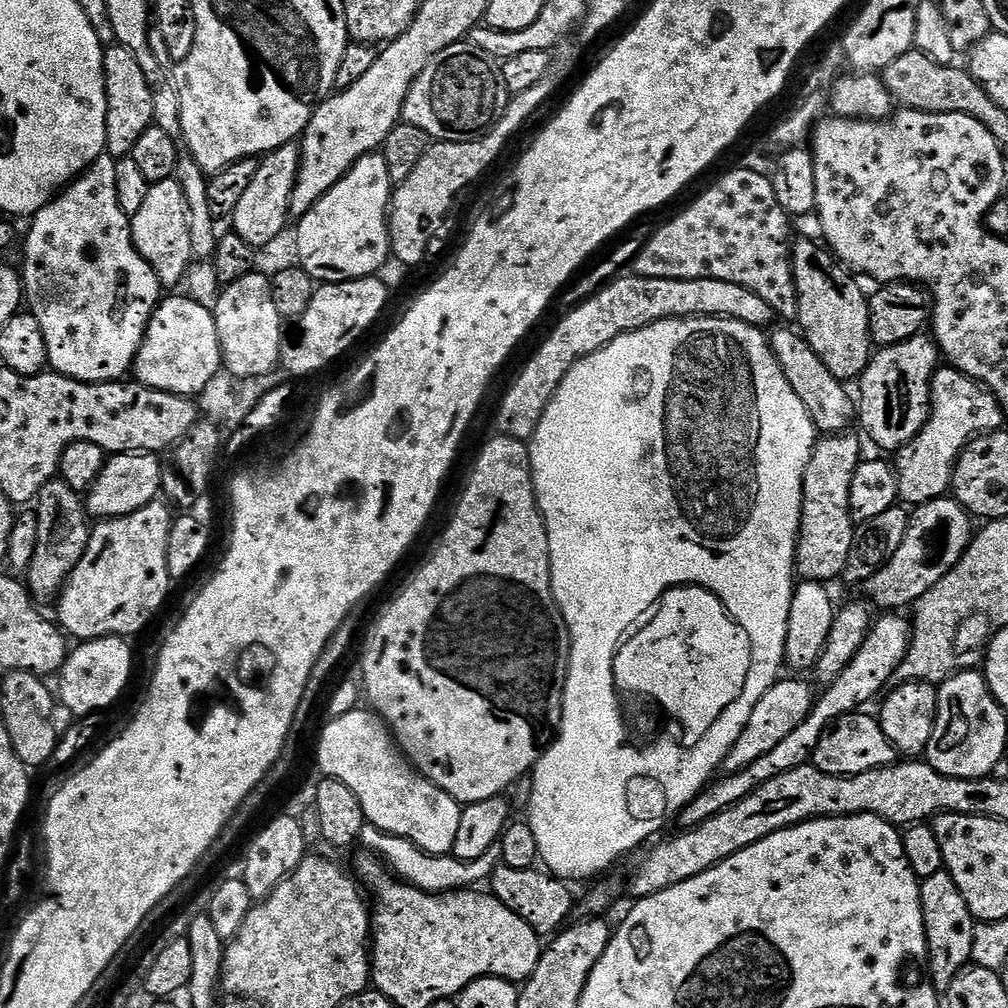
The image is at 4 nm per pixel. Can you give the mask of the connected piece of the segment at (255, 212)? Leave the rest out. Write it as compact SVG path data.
M295 143L283 144L275 152L267 153L257 163L254 178L250 178L250 186L246 186L246 194L242 194L235 208L231 209L231 231L255 250L262 250L283 234L284 227L287 226L288 220L290 221L288 207L299 169L300 149Z

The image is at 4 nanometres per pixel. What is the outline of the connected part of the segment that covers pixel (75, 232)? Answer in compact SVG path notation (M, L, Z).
M110 155L100 156L85 172L80 173L67 188L63 189L47 206L31 217L28 228L28 237L24 240L24 268L22 267L22 292L26 297L27 311L34 318L38 318L38 326L42 326L42 334L46 338L46 354L48 368L59 376L81 380L87 384L111 384L125 379L124 376L133 371L136 355L144 341L148 324L152 320L152 312L161 302L162 289L159 278L154 275L150 262L138 254L132 237L132 221L118 206L118 178L116 177L117 157Z

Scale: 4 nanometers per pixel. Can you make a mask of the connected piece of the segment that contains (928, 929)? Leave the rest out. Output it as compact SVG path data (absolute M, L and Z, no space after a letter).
M941 870L938 874L930 874L930 878L920 880L920 905L924 915L924 933L928 939L928 963L926 971L932 978L932 986L937 993L947 993L950 982L963 968L969 967L972 960L972 947L977 925L970 914L970 906L966 906L966 898L954 886L954 878Z

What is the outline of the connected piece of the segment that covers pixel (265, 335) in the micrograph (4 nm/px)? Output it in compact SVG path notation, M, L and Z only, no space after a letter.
M255 270L227 285L218 296L214 311L223 367L238 378L275 373L280 363L280 343L286 328L278 314L278 306L274 306L272 281L260 272Z

